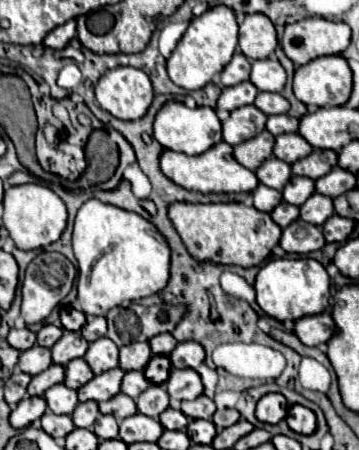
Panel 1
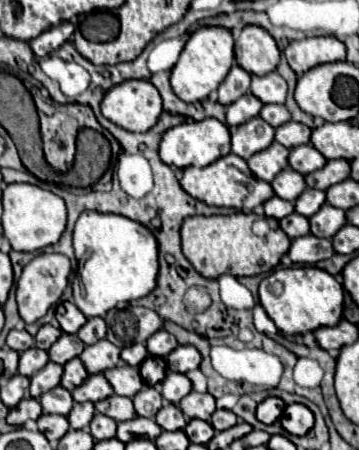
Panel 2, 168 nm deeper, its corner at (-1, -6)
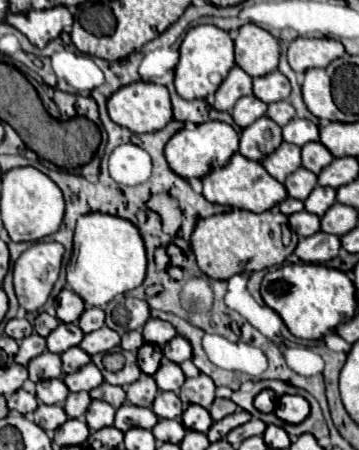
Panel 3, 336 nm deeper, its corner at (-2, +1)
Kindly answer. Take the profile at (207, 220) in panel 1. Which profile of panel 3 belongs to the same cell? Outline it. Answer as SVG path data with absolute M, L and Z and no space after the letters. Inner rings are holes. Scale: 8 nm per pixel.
M231 210L223 214L213 214L209 218L197 220L191 234L191 250L203 274L213 280L227 280L233 274L265 270L281 264L297 246L297 236L291 232L291 242L283 244L281 226L287 224L287 216L277 210L265 210L261 214L249 210Z

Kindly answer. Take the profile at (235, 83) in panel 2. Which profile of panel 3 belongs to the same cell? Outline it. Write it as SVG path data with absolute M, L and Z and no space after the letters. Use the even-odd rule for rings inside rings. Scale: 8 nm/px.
M233 66L227 74L227 78L221 82L217 94L215 94L215 108L231 112L235 102L243 96L251 94L251 76L241 70L239 66Z

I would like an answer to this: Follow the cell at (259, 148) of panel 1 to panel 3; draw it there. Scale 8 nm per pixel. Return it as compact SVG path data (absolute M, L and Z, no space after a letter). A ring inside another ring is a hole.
M283 142L277 152L271 152L261 160L261 166L279 182L283 182L291 172L301 166L301 148L289 142Z

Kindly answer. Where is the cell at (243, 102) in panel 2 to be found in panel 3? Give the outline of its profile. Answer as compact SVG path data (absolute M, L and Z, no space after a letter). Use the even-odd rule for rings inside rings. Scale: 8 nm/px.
M251 94L251 96L243 96L241 100L237 100L231 116L237 126L245 128L245 126L253 124L257 118L261 118L265 114L265 110L267 110L267 104L257 100L257 96Z

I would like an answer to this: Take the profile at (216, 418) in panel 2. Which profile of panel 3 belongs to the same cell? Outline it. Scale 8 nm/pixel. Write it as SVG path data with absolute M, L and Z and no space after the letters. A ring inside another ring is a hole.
M215 398L215 402L213 402L213 406L211 406L211 410L209 410L209 414L211 414L211 418L217 422L217 420L221 420L221 418L225 418L225 416L229 416L229 414L233 414L237 410L237 404L233 402L233 400L225 400L225 398Z

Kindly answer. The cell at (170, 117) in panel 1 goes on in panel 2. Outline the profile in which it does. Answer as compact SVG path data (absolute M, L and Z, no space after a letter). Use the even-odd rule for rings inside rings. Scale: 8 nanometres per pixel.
M204 119L204 121L182 123L178 127L172 127L170 131L164 133L164 139L160 143L160 159L166 165L172 165L180 171L186 167L192 167L192 165L206 167L228 153L230 153L230 131L218 119Z

